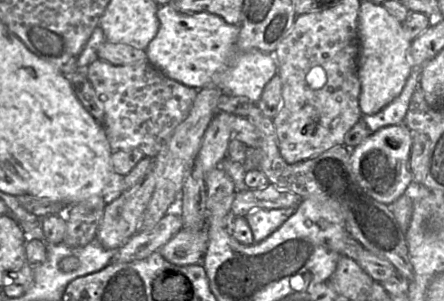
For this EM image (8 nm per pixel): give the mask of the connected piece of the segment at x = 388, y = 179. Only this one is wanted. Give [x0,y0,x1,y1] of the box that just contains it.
[350,123,412,206]

